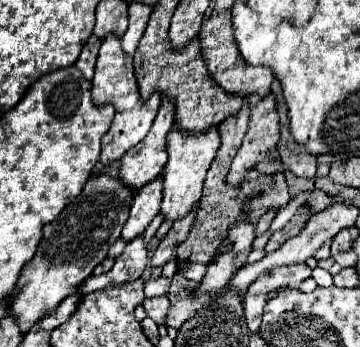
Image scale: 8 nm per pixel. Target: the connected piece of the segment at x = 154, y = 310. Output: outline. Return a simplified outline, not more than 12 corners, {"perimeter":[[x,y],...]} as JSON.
{"perimeter":[[168,297],[144,299],[146,315],[164,325],[170,301]]}

